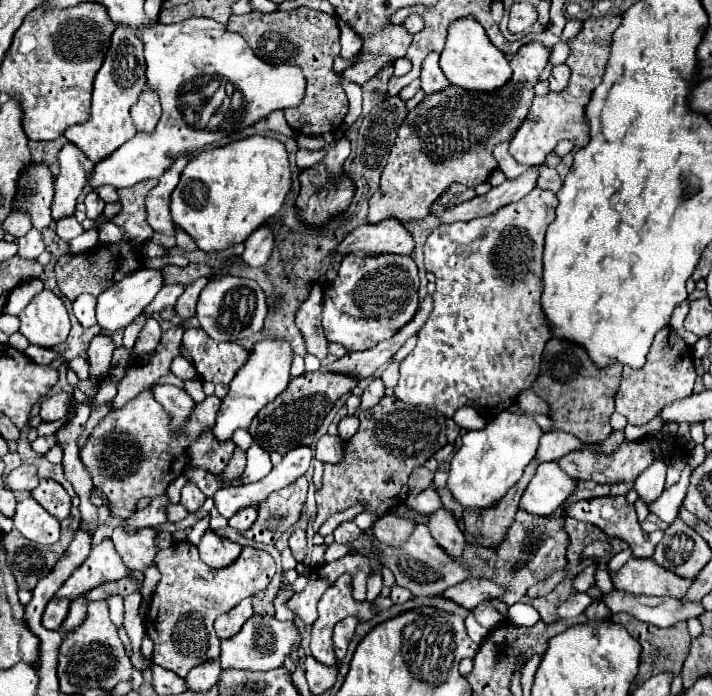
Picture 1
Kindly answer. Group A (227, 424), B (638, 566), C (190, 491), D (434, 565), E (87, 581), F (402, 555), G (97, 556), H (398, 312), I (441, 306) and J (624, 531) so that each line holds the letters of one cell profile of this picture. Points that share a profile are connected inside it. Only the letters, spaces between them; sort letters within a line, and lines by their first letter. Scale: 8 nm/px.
A
B
C
D F
E G
H
I
J

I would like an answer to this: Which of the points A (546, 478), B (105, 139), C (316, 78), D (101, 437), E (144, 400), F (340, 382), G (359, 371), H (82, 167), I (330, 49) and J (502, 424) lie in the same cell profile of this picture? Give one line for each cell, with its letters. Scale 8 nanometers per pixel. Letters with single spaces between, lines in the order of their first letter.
A
B
C I
D E
F
G
H
J

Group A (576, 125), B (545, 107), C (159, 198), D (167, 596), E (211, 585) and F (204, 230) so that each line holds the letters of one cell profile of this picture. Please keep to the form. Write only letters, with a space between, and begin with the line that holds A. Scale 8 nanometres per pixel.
A B
C
D E
F

